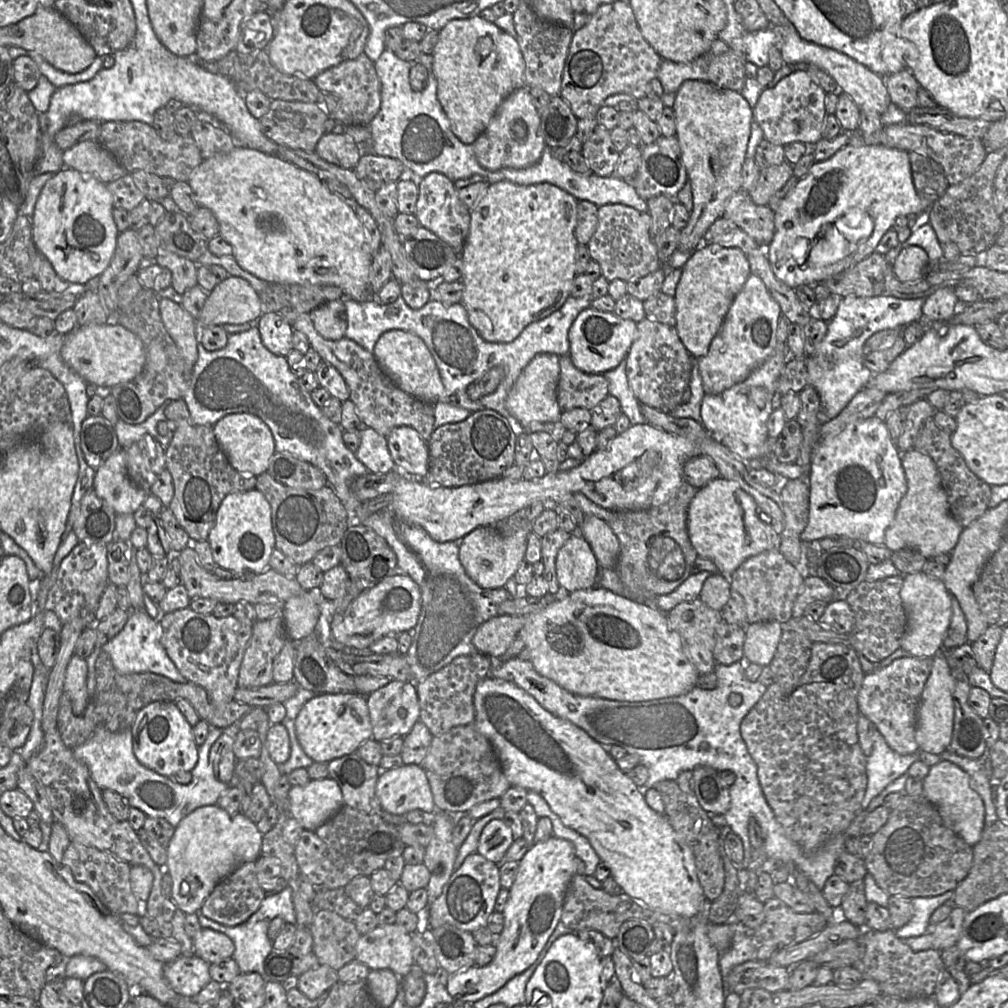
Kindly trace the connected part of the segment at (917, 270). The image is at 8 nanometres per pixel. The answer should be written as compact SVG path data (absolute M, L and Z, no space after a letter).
M911 245L893 253L892 267L899 281L911 282L925 277L930 261L923 248Z

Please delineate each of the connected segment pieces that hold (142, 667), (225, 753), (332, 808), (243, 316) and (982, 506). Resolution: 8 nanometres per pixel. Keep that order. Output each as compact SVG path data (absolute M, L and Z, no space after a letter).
M143 593L143 601L146 610L134 610L131 606L127 611L128 620L123 629L103 646L95 646L89 657L85 659L88 667L86 684L89 698L93 696L95 691L95 662L101 652L109 654L114 668L121 674L151 672L163 675L177 683L187 682L161 644L162 628L159 621L162 618L163 613L158 606L154 605L149 596L145 593Z
M222 733L210 749L209 761L215 778L229 784L234 776L236 757L233 753L234 739Z
M329 777L310 779L306 785L289 790L289 814L306 830L315 832L343 806L342 791Z
M228 276L208 293L197 319L198 342L201 328L256 322L261 315L262 304L258 292L245 279Z
M933 416L928 417L922 424L913 448L930 456L935 462L941 475L942 487L947 495L950 513L963 528L968 527L989 509L991 485L968 468L962 455L952 446L951 434L940 428Z

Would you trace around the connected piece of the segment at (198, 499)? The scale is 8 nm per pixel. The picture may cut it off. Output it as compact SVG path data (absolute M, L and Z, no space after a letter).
M184 399L170 402L165 415L176 423L173 438L165 449L166 469L172 476L174 488L168 508L192 542L207 541L222 500L233 492L256 489L256 476L241 474L231 466L215 438L213 427L193 424Z

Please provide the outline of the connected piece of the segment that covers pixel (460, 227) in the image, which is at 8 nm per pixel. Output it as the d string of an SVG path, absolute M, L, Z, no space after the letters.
M440 172L427 174L419 183L419 194L414 215L419 224L446 242L461 255L470 226L470 210L462 203L454 182Z

